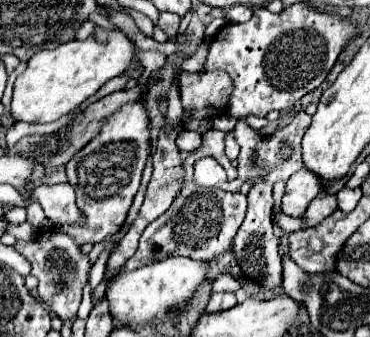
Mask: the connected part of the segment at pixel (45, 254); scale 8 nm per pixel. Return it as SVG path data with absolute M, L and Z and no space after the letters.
M56 229L40 231L40 235L32 243L18 241L16 251L24 255L32 265L32 275L40 281L40 299L46 301L62 321L74 321L78 305L82 301L82 287L88 281L90 273L88 255L82 255L82 249L76 247L76 243L68 239L68 235L60 235Z

